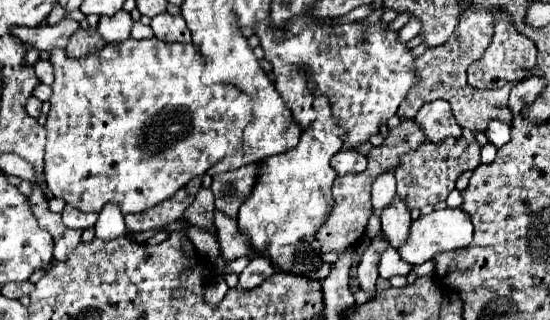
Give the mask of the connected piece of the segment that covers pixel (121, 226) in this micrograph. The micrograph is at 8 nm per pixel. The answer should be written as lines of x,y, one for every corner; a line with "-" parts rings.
110,202
102,208
94,230
96,230
96,238
100,238
100,240
114,240
114,238
126,234
124,216
114,202

